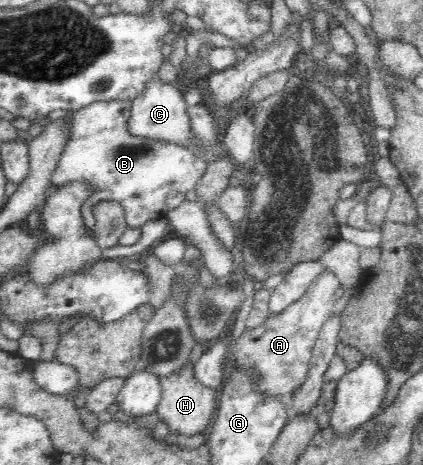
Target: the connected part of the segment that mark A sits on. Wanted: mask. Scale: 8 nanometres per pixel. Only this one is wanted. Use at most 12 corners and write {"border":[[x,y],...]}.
{"border":[[334,271],[230,347],[258,390],[292,394],[332,315]]}

